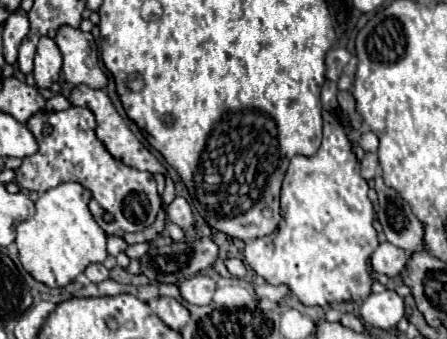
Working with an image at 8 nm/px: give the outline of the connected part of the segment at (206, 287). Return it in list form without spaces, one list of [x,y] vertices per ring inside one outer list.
[[[196,274],[192,278],[186,278],[178,284],[180,288],[180,296],[190,302],[190,304],[210,304],[214,290],[216,290],[216,282],[208,276],[208,274]]]

